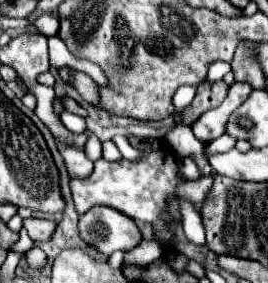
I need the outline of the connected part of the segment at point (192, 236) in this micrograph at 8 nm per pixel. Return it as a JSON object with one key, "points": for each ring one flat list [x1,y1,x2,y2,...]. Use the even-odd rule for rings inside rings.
{"points":[[182,202,182,227,186,238,198,246,206,244,205,230,200,214,192,208,190,202]]}

